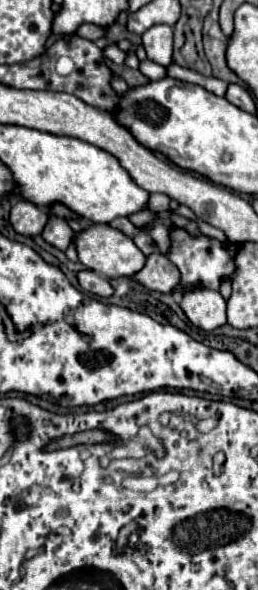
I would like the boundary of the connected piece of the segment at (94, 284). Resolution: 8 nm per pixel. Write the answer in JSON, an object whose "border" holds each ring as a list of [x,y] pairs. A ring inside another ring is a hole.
{"border":[[[83,269],[83,271],[77,273],[77,279],[79,279],[79,285],[81,285],[83,291],[95,293],[95,295],[99,295],[99,297],[111,297],[111,295],[113,295],[111,283],[109,283],[103,275],[99,275],[99,273],[95,273],[95,271]]]}

